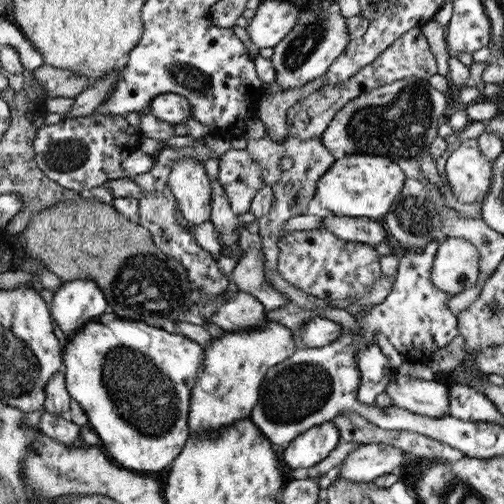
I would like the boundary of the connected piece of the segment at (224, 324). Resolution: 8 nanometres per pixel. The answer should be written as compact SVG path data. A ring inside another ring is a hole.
M231 287L229 296L208 321L214 322L224 331L242 331L242 329L258 329L266 325L267 310L254 295L238 288Z

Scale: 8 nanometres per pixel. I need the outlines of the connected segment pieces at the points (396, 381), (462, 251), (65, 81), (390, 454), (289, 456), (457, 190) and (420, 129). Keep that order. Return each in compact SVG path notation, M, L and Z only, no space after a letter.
M396 371L390 383L386 385L385 392L394 406L438 419L449 414L450 392L448 386L439 381L423 380L415 375L404 375Z
M453 237L438 239L431 270L434 286L455 296L474 287L480 276L479 260L478 248L472 242Z
M46 64L34 69L32 77L46 90L47 98L76 98L90 84L80 73Z
M366 444L350 452L339 466L339 472L333 470L332 473L352 482L373 482L379 476L392 474L394 468L402 467L407 459L404 452L392 446Z
M332 421L326 422L308 430L292 443L281 448L283 463L294 470L309 469L328 457L340 441L341 432L337 424Z
M462 139L445 164L448 183L460 203L472 204L486 198L494 180L493 163L482 154L477 139Z
M412 76L391 84L363 93L355 100L339 109L321 134L322 143L328 147L335 160L352 153L366 153L384 156L396 162L404 171L405 177L419 179L422 160L430 153L430 146L443 120L447 99L444 93L438 92L429 84L429 80Z

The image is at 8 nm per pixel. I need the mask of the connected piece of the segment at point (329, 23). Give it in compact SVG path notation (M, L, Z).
M326 2L319 8L305 7L297 27L274 47L274 54L269 60L276 71L275 84L285 90L301 88L308 82L322 76L330 64L344 54L350 44L346 18L342 16L338 2Z

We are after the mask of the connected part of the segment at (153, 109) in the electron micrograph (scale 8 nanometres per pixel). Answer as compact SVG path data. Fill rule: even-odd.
M167 93L154 97L149 112L156 118L175 125L185 123L192 116L192 106L187 98Z

